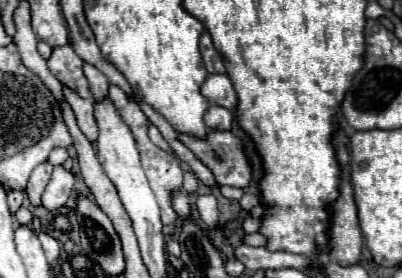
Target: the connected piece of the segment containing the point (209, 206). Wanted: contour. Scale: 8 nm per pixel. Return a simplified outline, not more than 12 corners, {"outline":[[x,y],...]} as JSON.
{"outline":[[199,196],[197,211],[201,220],[217,228],[217,200]]}

